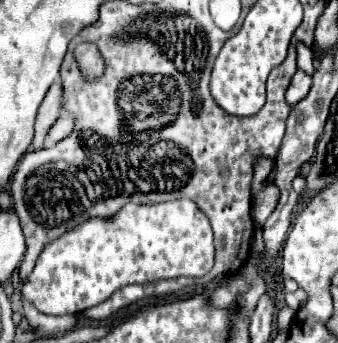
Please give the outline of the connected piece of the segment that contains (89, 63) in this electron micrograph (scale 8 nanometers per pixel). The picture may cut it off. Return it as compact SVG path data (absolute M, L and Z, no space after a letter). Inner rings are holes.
M88 42L78 44L74 56L80 64L80 70L88 78L96 78L100 76L100 72L104 72L104 60L100 60L100 52L96 52L96 44L88 44Z

